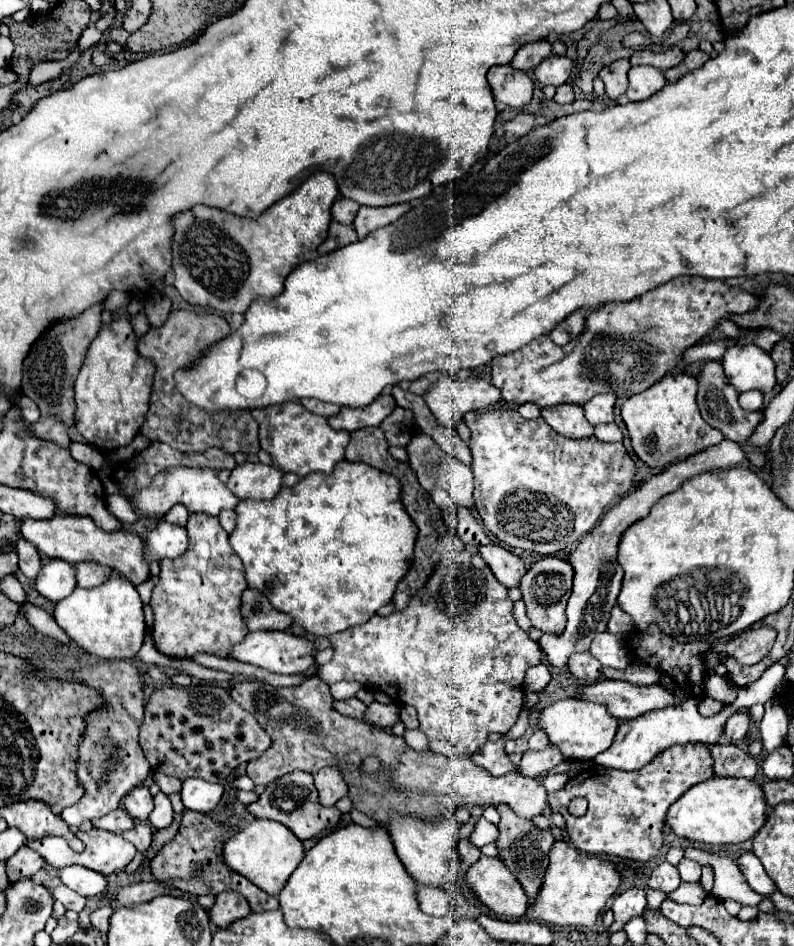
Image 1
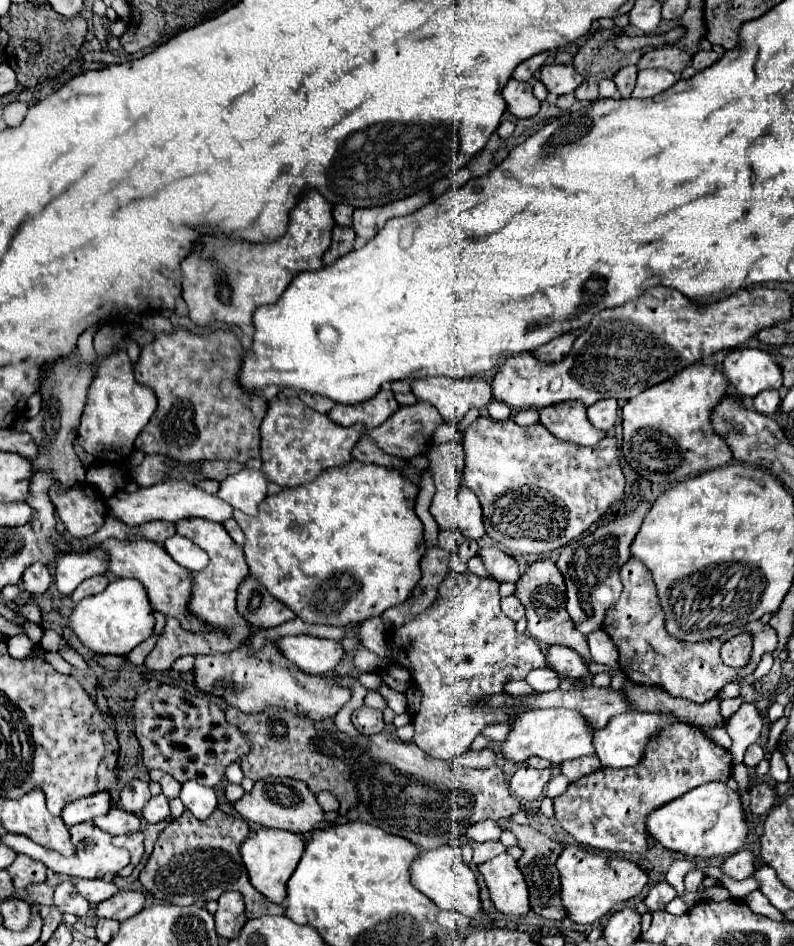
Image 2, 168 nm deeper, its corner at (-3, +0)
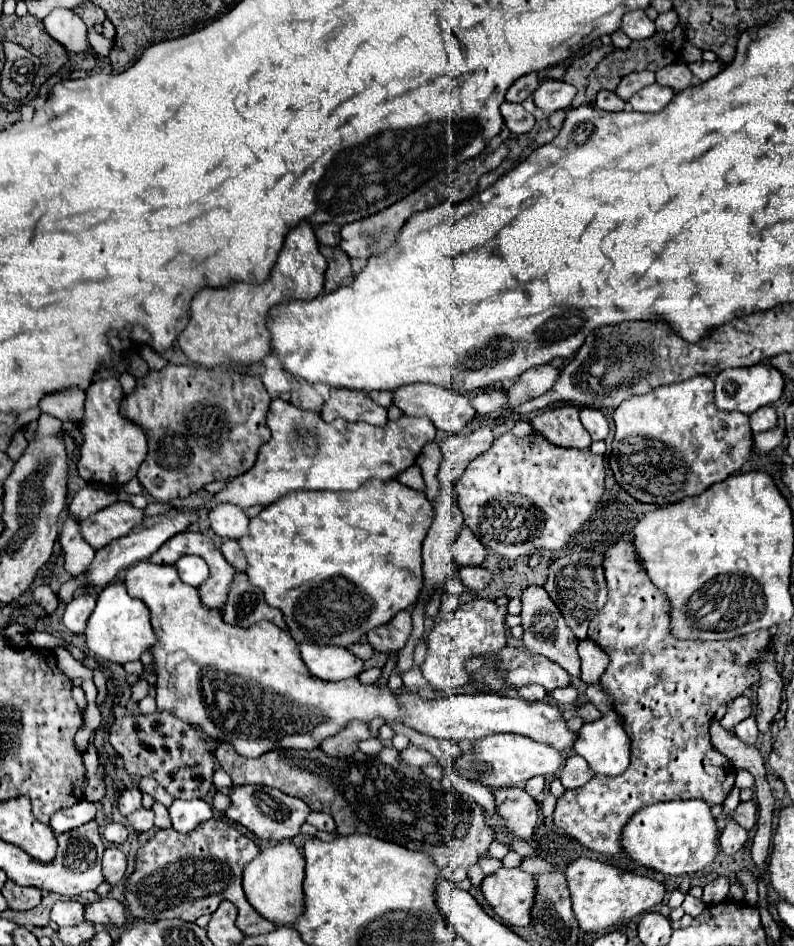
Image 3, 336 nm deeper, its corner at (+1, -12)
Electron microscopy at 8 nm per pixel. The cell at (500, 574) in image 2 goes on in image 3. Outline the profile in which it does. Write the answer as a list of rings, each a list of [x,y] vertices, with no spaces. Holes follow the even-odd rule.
[[[467,566],[467,568],[459,568],[459,578],[461,578],[461,584],[469,590],[483,590],[485,586],[491,584],[493,574],[481,566],[479,568]]]

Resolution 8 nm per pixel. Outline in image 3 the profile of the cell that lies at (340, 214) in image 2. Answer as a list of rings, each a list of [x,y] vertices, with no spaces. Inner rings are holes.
[[[329,222],[329,224],[319,226],[315,230],[315,236],[317,236],[317,242],[323,244],[323,246],[339,246],[339,242],[341,242],[339,232],[341,232],[341,226]]]

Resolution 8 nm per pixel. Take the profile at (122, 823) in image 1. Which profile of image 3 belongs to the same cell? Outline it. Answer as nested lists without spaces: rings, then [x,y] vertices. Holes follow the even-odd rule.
[[[111,822],[111,824],[105,826],[103,836],[105,836],[105,840],[107,840],[109,844],[123,844],[123,842],[127,840],[129,832],[127,832],[127,826],[117,824],[117,822]]]

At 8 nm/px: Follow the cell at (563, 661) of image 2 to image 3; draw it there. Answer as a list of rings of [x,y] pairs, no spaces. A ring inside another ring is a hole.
[[[507,644],[495,656],[479,656],[467,662],[467,672],[471,672],[471,682],[475,682],[481,690],[487,692],[505,692],[505,690],[517,690],[527,684],[541,684],[547,690],[547,694],[551,694],[555,688],[569,686],[571,680],[571,676],[559,664],[529,650],[519,650],[511,644]]]

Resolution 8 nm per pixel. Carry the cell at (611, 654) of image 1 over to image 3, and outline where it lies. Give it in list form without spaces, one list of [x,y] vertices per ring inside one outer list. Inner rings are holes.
[[[585,638],[579,642],[579,656],[581,656],[581,676],[579,676],[581,682],[585,686],[597,684],[603,670],[609,664],[607,654],[593,640]]]

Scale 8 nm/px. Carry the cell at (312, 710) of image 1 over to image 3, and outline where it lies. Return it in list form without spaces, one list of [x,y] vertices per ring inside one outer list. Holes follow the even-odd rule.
[[[219,742],[215,750],[215,760],[231,776],[233,786],[265,784],[289,796],[297,796],[311,810],[325,812],[325,814],[331,814],[331,806],[333,806],[331,816],[337,824],[337,834],[347,836],[347,834],[359,832],[359,834],[369,834],[381,840],[401,844],[409,850],[427,852],[439,868],[447,868],[447,866],[455,868],[455,854],[459,854],[459,866],[469,868],[471,864],[477,862],[479,854],[487,852],[489,844],[493,842],[493,832],[491,828],[487,828],[485,818],[483,818],[483,808],[477,802],[473,802],[469,796],[463,796],[455,790],[445,790],[441,782],[429,780],[419,768],[405,766],[393,746],[383,748],[381,754],[377,756],[355,752],[349,758],[331,758],[331,756],[325,756],[317,748],[311,752],[309,750],[273,750],[273,752],[263,754],[261,758],[249,760],[249,758],[239,756],[231,744]]]

